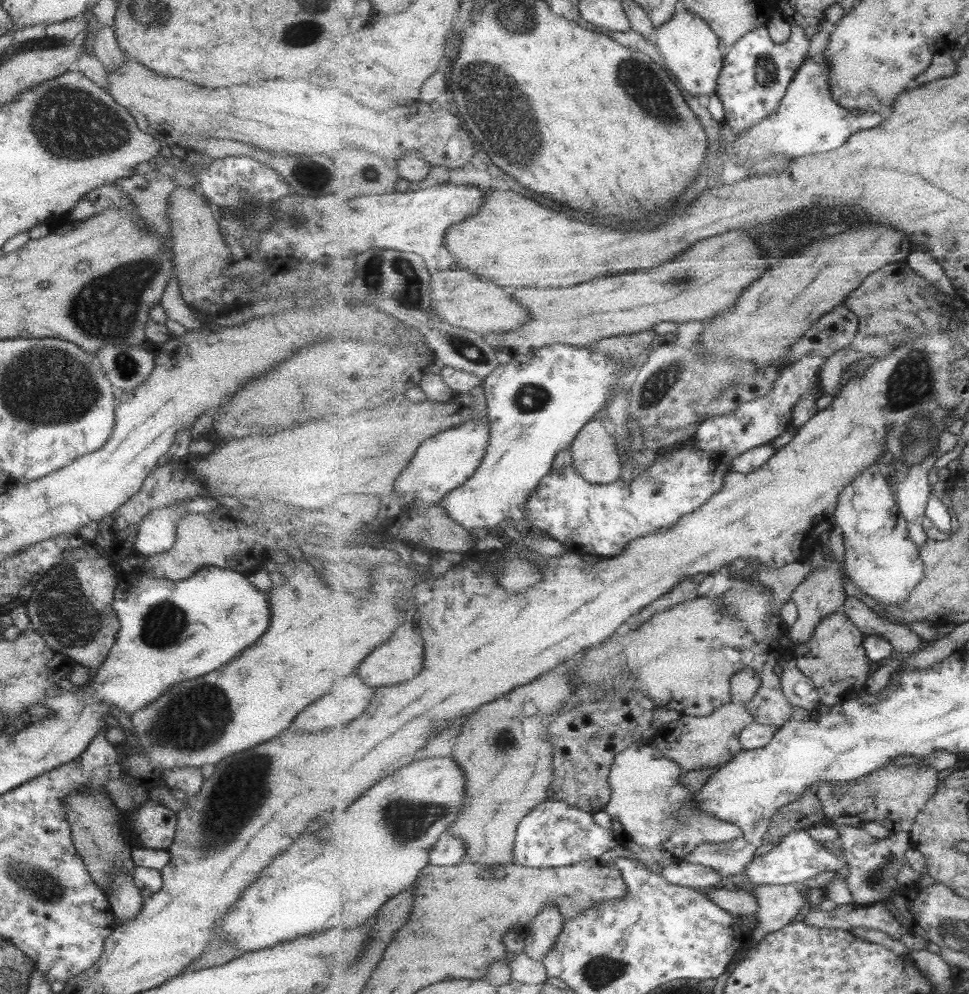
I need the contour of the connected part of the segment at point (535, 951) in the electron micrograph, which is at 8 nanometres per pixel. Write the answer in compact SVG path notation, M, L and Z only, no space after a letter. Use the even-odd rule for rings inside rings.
M556 905L546 906L528 927L523 950L535 961L543 962L558 936L565 928L565 920Z

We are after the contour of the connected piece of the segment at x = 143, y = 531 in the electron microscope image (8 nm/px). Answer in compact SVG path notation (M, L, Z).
M196 497L192 500L181 500L159 510L152 510L138 524L134 548L140 559L149 555L165 553L173 546L176 534L173 520L181 512L211 512L217 506L212 498Z

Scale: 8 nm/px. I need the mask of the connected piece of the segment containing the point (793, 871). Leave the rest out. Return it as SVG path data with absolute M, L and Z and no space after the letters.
M799 830L789 834L768 853L754 858L743 874L741 889L752 891L757 885L763 884L797 884L826 870L838 871L845 865L848 868L846 861L843 862L841 857L837 857L825 845L813 839L808 830Z

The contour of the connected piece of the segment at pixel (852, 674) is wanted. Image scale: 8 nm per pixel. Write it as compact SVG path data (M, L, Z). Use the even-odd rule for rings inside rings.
M839 610L825 617L817 626L809 642L793 644L790 653L795 657L799 670L815 684L820 702L831 707L851 699L861 699L867 694L867 680L871 676L871 659L864 647L865 634Z

